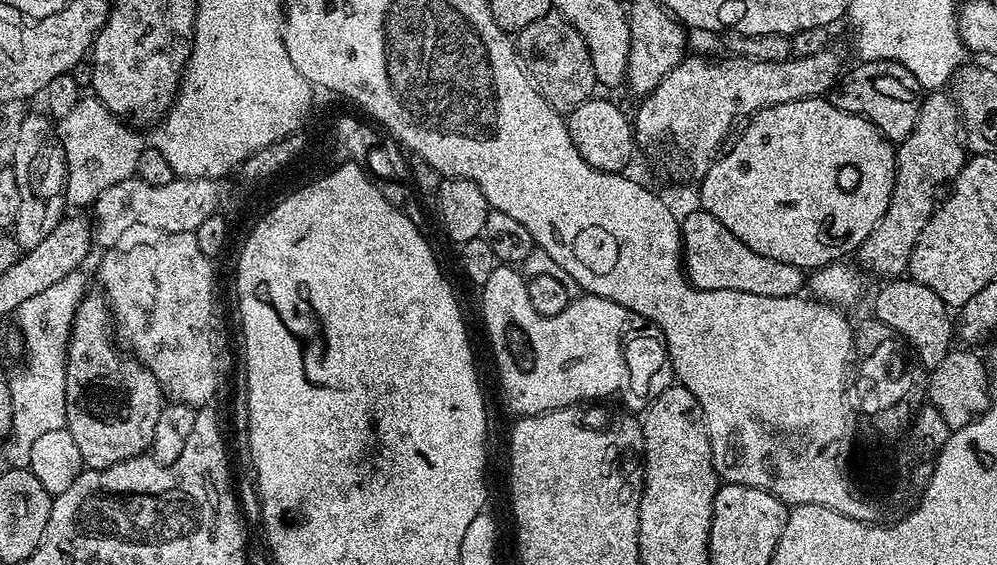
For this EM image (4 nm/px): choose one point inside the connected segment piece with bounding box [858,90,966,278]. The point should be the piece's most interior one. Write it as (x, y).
(927, 161)

